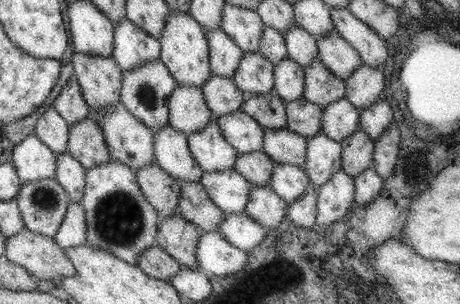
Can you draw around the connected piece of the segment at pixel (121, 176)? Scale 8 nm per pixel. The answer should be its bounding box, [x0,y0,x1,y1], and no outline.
[80,161,162,266]

